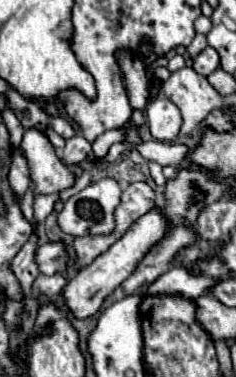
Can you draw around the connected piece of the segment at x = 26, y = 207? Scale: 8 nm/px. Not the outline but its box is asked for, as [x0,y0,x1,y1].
[21,191,35,221]

